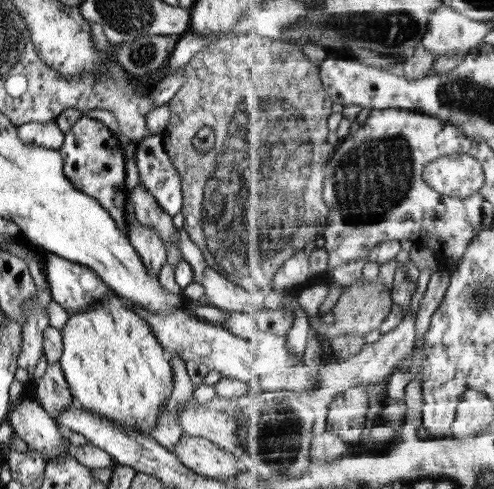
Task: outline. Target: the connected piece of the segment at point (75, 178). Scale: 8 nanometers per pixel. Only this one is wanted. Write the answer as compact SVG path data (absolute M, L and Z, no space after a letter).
M81 116L63 133L63 145L57 150L63 162L63 174L76 190L96 200L114 220L116 227L127 236L127 223L123 206L129 199L129 189L124 179L122 146L102 123Z

